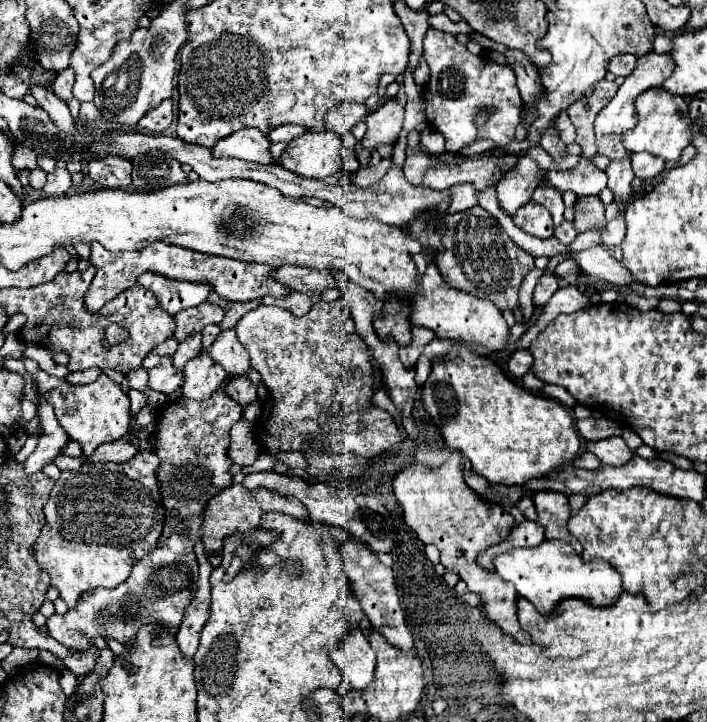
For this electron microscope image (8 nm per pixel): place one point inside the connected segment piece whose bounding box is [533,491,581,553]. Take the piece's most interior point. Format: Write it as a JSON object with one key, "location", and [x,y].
{"location":[552,508]}

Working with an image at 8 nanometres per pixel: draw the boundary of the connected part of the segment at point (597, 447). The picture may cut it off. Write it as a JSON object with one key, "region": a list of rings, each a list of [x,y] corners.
{"region":[[[607,437],[597,443],[587,443],[585,449],[595,453],[601,459],[601,463],[605,463],[605,465],[623,465],[631,457],[637,455],[633,449],[627,447],[623,437]]]}

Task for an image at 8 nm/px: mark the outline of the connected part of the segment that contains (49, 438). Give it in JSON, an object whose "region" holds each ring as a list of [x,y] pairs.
{"region":[[[41,399],[41,407],[39,407],[39,419],[43,423],[43,435],[37,443],[37,449],[25,461],[25,473],[37,473],[45,465],[53,463],[55,457],[63,455],[63,449],[71,441],[69,435],[65,433],[65,429],[55,419],[51,405],[45,403],[43,399]]]}

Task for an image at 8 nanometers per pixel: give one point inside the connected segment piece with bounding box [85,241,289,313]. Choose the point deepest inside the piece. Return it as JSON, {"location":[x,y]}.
{"location":[116,272]}

